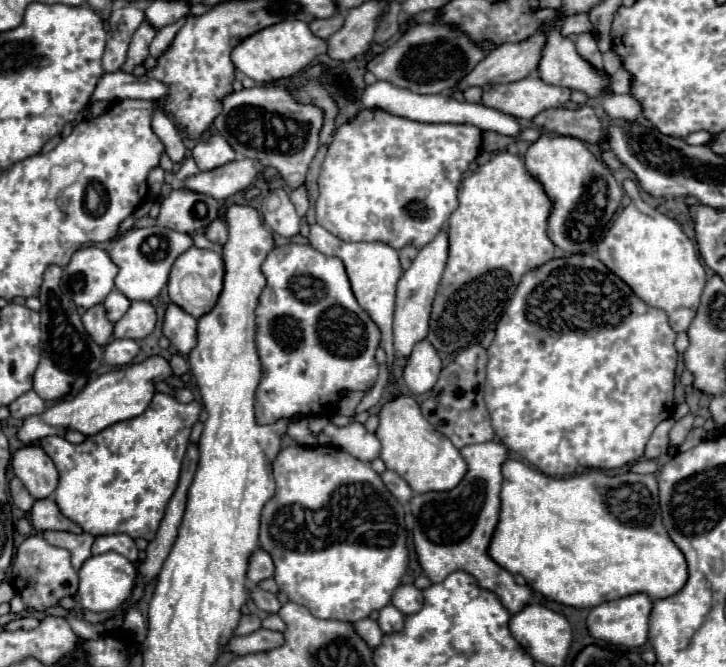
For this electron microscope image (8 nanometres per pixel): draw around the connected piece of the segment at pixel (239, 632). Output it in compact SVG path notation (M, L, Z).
M246 614L246 616L240 618L234 634L236 634L236 636L244 636L244 634L250 634L250 632L256 632L260 626L262 626L262 620L260 620L258 616Z

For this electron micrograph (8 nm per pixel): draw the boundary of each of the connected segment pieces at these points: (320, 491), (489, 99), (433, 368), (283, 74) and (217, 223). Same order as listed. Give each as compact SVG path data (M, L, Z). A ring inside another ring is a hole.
M290 446L290 448L284 448L274 464L272 464L272 470L274 470L274 480L276 480L276 494L274 494L274 500L266 502L264 510L262 510L262 524L260 524L260 546L262 550L266 550L272 560L274 560L274 580L280 588L280 592L284 592L292 602L298 602L306 608L310 608L310 612L316 616L316 618L330 618L330 620L348 620L348 622L356 622L356 620L362 620L366 616L370 616L372 610L380 610L384 608L390 598L392 598L392 592L394 588L400 584L406 568L408 568L408 548L406 548L406 524L404 524L404 508L402 504L390 494L390 490L384 486L380 474L376 474L372 470L372 464L370 462L362 462L358 458L354 458L352 454L344 452L342 448L332 448L332 446L314 446L314 448L308 448L308 446ZM300 506L308 510L308 514L300 514Z
M538 74L510 84L494 84L482 94L482 104L512 114L516 118L534 118L536 114L560 108L570 100L570 88L546 84Z
M422 340L416 344L416 348L412 350L412 356L404 368L404 382L410 388L410 392L414 394L424 394L430 392L440 376L442 370L442 360L436 352L436 348Z
M292 20L292 22L280 22L270 28L264 28L254 36L242 40L242 44L238 44L232 50L232 62L236 70L244 72L258 84L266 84L298 74L300 70L308 68L316 56L322 56L324 52L326 52L326 42L310 32L308 22Z
M214 220L208 228L206 228L206 238L210 242L216 242L216 244L226 244L228 240L228 228L222 220Z

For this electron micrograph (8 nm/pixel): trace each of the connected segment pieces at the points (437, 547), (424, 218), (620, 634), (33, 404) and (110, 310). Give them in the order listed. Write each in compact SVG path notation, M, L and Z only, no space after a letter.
M484 442L466 446L460 452L468 462L464 480L450 492L414 494L408 504L408 510L416 516L412 534L418 562L432 582L442 582L456 570L472 574L482 588L500 596L508 612L518 614L530 602L532 590L528 586L518 586L512 574L498 566L488 554L488 546L500 518L502 464L508 460L508 448L498 442Z
M360 110L350 122L342 124L338 128L338 132L328 148L328 154L322 162L320 176L318 176L320 194L316 200L316 222L346 242L384 242L396 250L400 250L408 244L412 244L416 248L424 248L430 240L434 240L434 236L442 230L444 222L450 218L450 214L458 206L456 194L458 194L462 174L468 170L470 162L480 154L480 148L482 148L482 130L476 126L470 126L470 124L422 124L422 122L406 120L406 118L400 118L400 116L382 112L382 110Z
M632 594L626 598L604 602L590 610L590 614L586 618L588 632L590 632L590 636L594 636L598 640L604 640L604 642L610 642L616 646L640 648L648 640L648 618L650 618L652 606L654 606L654 600L646 594Z
M34 390L22 394L18 400L14 400L14 402L10 404L10 414L12 414L12 418L16 418L16 420L24 420L24 418L28 418L28 416L42 414L44 410L46 410L46 404L44 404L44 400L42 400Z
M112 290L106 300L104 300L104 308L106 308L106 316L110 322L118 322L130 308L130 300L118 292L118 290Z

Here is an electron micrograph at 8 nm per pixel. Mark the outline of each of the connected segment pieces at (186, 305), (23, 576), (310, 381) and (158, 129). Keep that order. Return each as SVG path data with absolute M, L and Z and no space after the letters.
M190 248L182 256L178 256L178 260L172 266L170 282L168 282L170 300L190 316L202 318L218 302L218 296L222 292L222 276L224 276L224 264L218 252Z
M34 534L18 546L16 560L12 564L12 584L14 584L16 592L24 598L28 608L42 612L48 606L58 604L58 600L64 596L72 596L72 598L76 596L78 572L70 564L70 552L68 550L48 544L42 534Z
M288 242L284 246L276 246L270 250L270 254L266 256L266 260L262 262L262 274L266 276L266 286L258 298L258 308L256 308L256 348L258 348L258 356L262 362L262 378L260 384L256 388L256 420L258 424L274 424L278 420L288 420L288 418L296 418L296 416L326 416L328 408L338 402L348 392L368 392L378 378L378 362L374 360L374 352L380 344L380 330L376 324L372 324L370 316L360 308L360 304L356 302L352 288L350 288L350 280L346 276L346 268L344 262L336 256L326 256L318 250L314 250L310 244L296 244L296 242Z
M154 108L152 130L162 140L165 152L170 156L170 160L182 162L186 153L184 137L176 124L160 108Z

